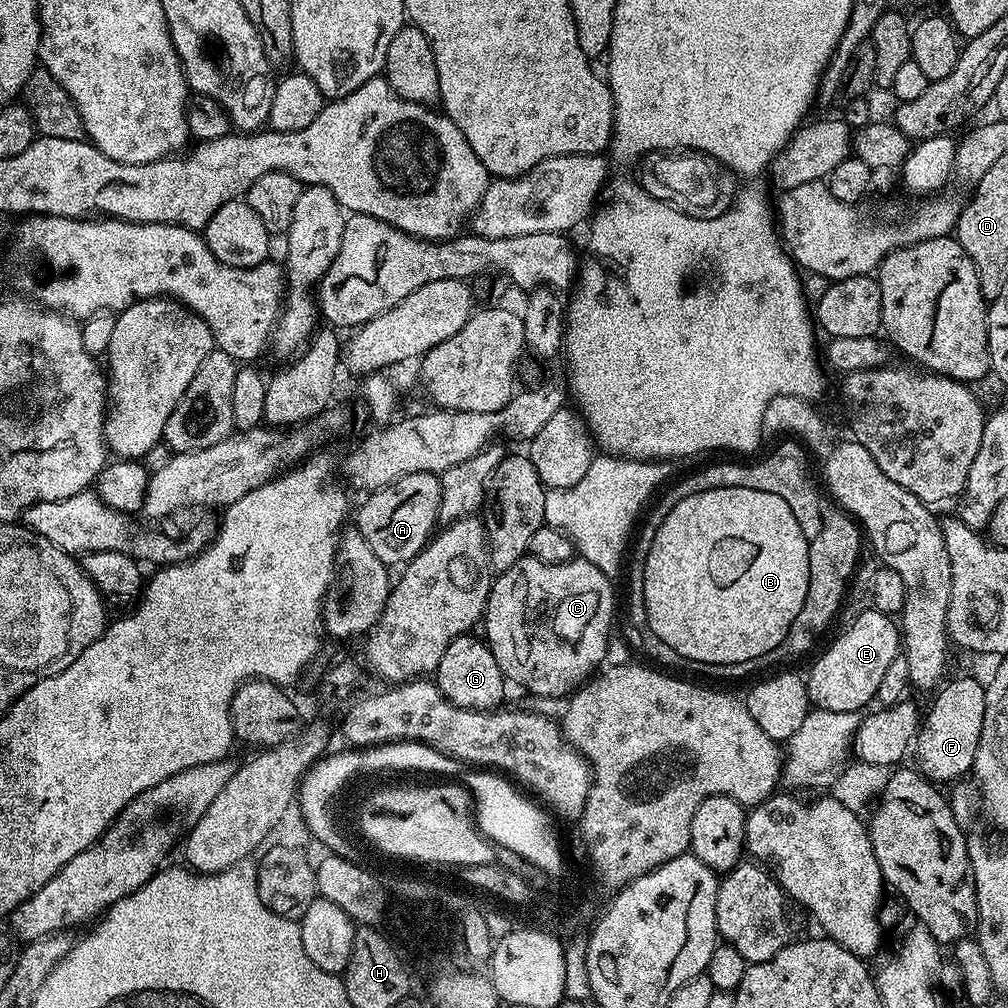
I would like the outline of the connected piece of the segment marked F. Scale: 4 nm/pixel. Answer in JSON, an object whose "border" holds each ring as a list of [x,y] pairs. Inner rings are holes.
{"border":[[[960,676],[957,680],[950,680],[935,693],[936,701],[933,702],[928,716],[926,712],[923,717],[914,741],[917,760],[915,763],[919,771],[933,782],[941,782],[940,780],[956,782],[972,772],[986,718],[985,685],[979,684],[972,676]]]}

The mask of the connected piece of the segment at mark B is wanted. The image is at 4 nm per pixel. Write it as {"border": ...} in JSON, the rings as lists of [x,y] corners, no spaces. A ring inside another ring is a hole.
{"border":[[[715,488],[682,498],[682,502],[678,502],[678,506],[674,506],[674,510],[666,518],[662,518],[662,526],[658,526],[654,534],[654,542],[650,542],[650,554],[646,554],[644,605],[648,615],[648,629],[658,638],[662,638],[662,642],[666,642],[670,650],[677,652],[681,661],[693,660],[697,666],[706,664],[723,666],[747,662],[766,654],[767,651],[774,650],[786,638],[791,623],[798,617],[799,610],[806,602],[810,579],[809,541],[802,526],[798,526],[798,518],[794,518],[794,510],[790,510],[790,506],[786,506],[786,498],[778,498],[778,494],[749,488]]]}

